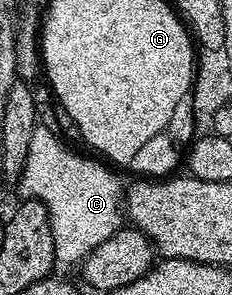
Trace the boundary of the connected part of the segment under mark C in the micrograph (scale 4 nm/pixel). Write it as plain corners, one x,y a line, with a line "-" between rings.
38,126
31,133
31,146
27,152
27,165
23,165
23,173
19,180
21,195
30,199
38,199
47,205
51,237
55,241
56,266
73,267
84,263
87,256
96,247
103,245
107,237
111,237
123,226
123,183
117,180
112,166
106,165
100,158
88,159
77,151
72,151
70,144
62,136
51,133
43,126

